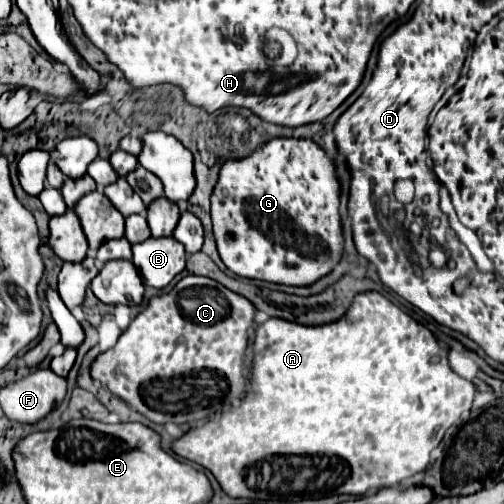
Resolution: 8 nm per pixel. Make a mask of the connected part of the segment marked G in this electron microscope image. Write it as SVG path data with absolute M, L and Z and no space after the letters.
M272 137L272 139L268 139L268 143L256 147L256 151L252 155L242 157L242 159L228 159L222 165L222 169L220 169L220 179L218 179L216 187L214 187L212 207L210 207L212 227L214 227L214 237L216 237L220 259L238 277L262 279L262 281L270 281L270 283L278 283L278 285L308 287L308 285L316 283L318 279L322 279L324 275L328 275L340 263L340 259L342 259L342 253L344 253L344 233L342 233L342 219L340 219L340 211L338 209L340 209L340 181L336 177L334 161L326 155L326 151L322 151L320 145L316 145L312 139Z

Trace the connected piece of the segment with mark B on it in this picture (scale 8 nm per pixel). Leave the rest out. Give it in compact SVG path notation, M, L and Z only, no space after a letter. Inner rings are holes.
M174 237L146 239L132 245L134 265L142 281L154 289L166 287L178 273L182 273L186 259L184 247Z

